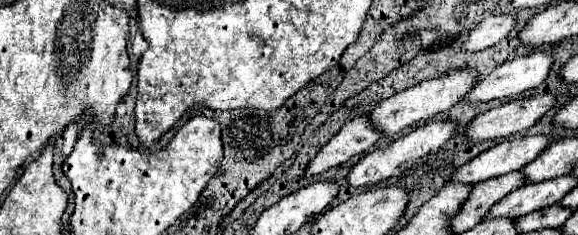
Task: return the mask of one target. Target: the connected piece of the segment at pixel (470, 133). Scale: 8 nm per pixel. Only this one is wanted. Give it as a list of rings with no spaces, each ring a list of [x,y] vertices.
[[[538,94],[524,100],[506,102],[494,110],[478,114],[464,130],[466,142],[484,142],[514,136],[536,124],[554,106],[554,96]]]

